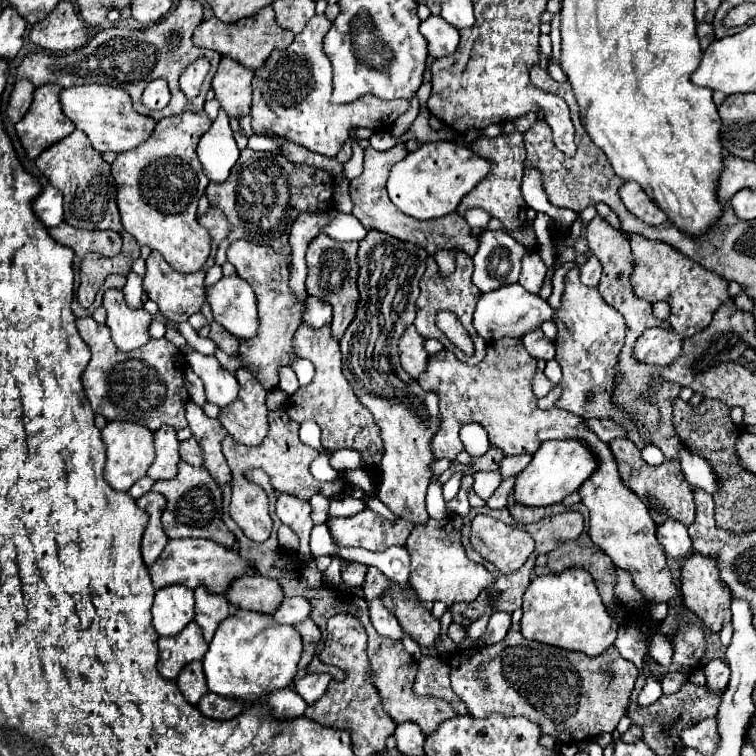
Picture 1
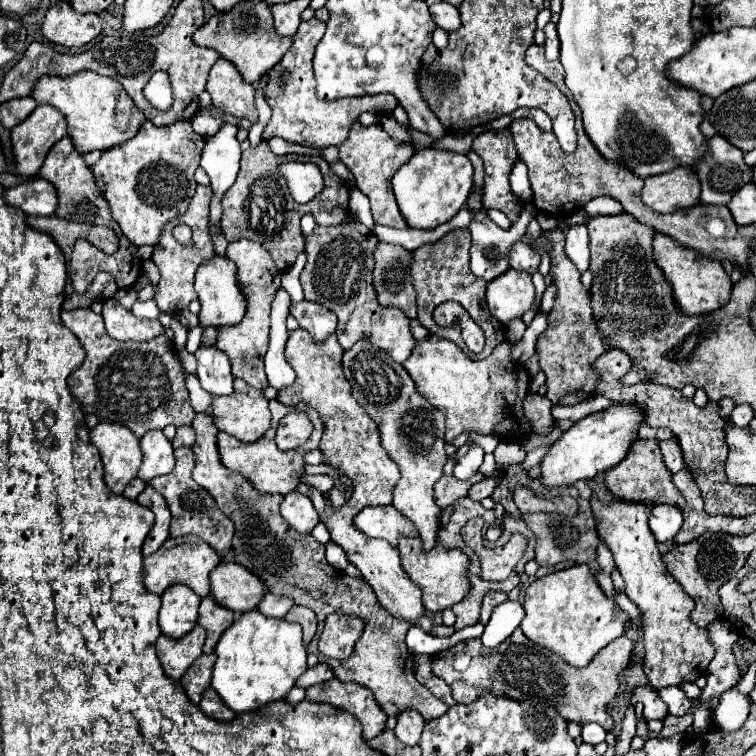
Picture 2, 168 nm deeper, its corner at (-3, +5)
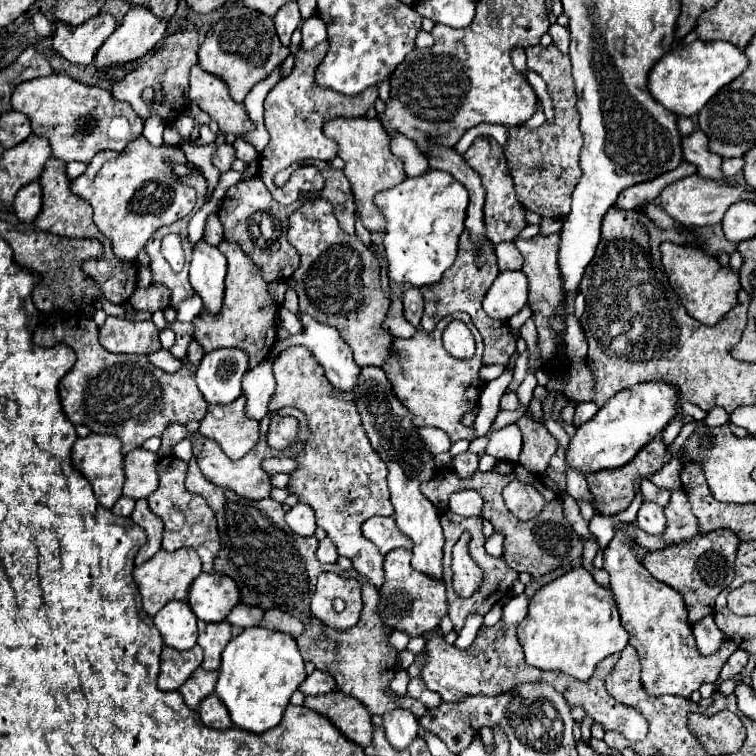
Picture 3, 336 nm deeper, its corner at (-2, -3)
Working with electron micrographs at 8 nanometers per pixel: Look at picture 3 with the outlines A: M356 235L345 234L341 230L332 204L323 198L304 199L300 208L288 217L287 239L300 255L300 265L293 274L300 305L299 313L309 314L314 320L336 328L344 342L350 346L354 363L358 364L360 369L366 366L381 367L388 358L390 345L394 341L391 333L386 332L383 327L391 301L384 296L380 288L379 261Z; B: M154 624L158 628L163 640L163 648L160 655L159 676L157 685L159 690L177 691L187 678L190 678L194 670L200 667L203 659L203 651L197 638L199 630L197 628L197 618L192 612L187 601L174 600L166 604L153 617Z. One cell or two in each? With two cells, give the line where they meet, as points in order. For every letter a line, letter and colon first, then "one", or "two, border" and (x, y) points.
A: one
B: two, border (196, 643), (188, 649), (182, 650), (163, 645)

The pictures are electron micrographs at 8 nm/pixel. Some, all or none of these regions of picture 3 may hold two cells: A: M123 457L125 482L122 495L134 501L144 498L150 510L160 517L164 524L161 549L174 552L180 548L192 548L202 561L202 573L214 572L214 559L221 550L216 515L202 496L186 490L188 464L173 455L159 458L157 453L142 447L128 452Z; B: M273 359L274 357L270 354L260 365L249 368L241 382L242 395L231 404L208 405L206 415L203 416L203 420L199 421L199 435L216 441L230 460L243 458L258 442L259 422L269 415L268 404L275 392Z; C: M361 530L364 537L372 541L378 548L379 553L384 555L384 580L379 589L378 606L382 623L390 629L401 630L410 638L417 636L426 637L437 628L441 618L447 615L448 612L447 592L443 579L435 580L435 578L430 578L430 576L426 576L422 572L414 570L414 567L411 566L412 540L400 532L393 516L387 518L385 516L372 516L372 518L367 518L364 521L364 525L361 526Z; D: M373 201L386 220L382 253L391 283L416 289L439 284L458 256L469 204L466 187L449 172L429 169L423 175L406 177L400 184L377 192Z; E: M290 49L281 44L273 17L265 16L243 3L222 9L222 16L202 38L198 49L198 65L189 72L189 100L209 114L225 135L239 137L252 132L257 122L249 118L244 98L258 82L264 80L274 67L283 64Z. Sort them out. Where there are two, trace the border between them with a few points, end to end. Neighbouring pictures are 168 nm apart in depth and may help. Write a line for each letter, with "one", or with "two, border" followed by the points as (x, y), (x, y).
A: two, border (160, 458), (155, 466), (158, 480), (157, 488), (145, 499)
B: two, border (243, 394), (245, 398), (244, 413), (258, 422)
C: two, border (411, 550), (398, 547), (384, 555)
D: one
E: two, border (198, 65), (206, 72), (219, 77), (227, 87), (229, 95), (235, 101), (242, 103)

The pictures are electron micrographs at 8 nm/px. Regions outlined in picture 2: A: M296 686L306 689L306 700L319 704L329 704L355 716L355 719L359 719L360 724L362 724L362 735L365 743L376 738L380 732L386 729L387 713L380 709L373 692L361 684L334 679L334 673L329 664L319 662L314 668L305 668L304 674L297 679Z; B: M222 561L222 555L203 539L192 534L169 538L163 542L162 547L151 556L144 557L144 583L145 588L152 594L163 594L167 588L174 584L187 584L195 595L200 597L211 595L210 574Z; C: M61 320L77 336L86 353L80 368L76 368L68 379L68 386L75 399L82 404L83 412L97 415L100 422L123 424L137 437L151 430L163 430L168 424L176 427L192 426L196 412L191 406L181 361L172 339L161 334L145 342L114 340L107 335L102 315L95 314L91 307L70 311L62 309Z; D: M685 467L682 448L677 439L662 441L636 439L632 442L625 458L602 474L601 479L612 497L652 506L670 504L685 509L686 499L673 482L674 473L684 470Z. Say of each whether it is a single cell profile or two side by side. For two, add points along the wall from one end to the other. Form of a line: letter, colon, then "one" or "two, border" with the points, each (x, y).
A: two, border (333, 679), (327, 679), (324, 682), (305, 688)
B: one
C: one
D: two, border (658, 441), (663, 462), (673, 473)

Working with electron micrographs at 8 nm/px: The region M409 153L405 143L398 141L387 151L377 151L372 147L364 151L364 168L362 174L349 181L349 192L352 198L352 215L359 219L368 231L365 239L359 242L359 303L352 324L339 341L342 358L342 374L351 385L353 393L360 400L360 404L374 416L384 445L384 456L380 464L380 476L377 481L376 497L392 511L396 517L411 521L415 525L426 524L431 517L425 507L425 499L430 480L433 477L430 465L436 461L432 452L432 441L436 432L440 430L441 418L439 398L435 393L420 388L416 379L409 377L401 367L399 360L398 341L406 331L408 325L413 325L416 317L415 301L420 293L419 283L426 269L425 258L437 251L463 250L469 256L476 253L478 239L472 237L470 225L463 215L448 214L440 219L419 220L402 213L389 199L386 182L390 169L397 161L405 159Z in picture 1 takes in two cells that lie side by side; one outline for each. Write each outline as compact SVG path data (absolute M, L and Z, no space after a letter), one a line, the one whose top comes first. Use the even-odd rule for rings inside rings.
M398 141L387 151L377 151L372 147L364 151L364 168L362 174L352 181L349 181L349 192L352 198L352 215L359 219L367 231L376 230L390 235L390 237L406 241L424 248L428 254L434 255L437 251L443 250L463 250L469 256L476 253L478 239L472 237L470 225L463 215L455 213L448 214L440 219L419 220L413 219L402 213L396 205L389 199L386 190L386 182L390 174L390 169L397 161L405 159L409 153L405 143Z
M368 231L365 239L359 242L359 303L352 324L339 341L342 358L342 374L351 385L360 404L374 416L384 445L384 456L380 464L376 497L392 511L396 517L411 521L415 525L426 524L431 517L425 507L425 499L430 480L433 477L430 465L436 461L432 452L432 441L440 430L441 418L439 398L435 393L420 388L416 379L409 377L401 367L398 341L408 325L413 325L416 317L415 301L420 293L419 283L426 269L425 258L428 252L419 245L399 241L381 231Z

